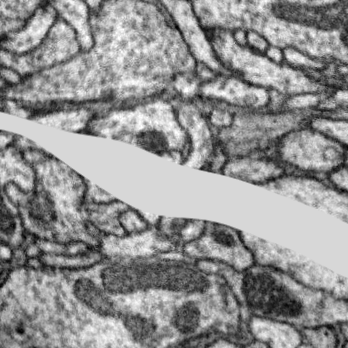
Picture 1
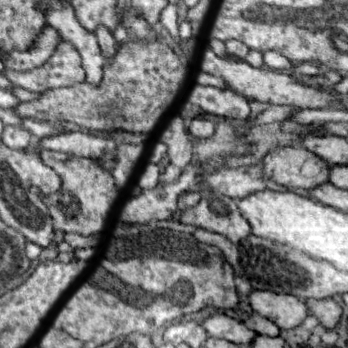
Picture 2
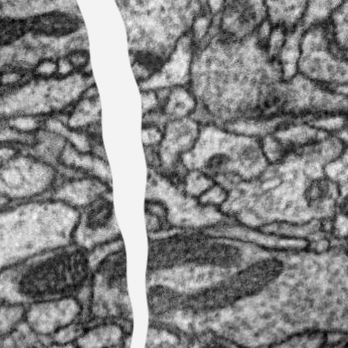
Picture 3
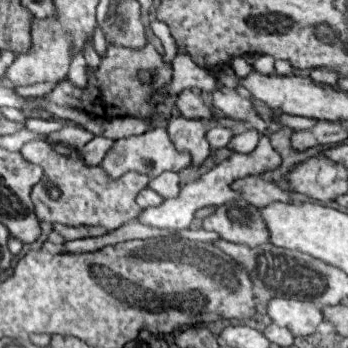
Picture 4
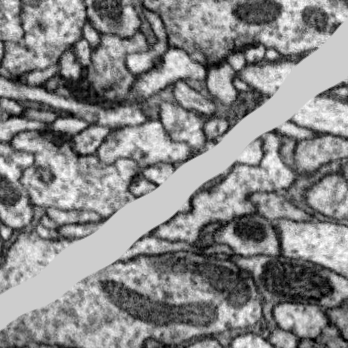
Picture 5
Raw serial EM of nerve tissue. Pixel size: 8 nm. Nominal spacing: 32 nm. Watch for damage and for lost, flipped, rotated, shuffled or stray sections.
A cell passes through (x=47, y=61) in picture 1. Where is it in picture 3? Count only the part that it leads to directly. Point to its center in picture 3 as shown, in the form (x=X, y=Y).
(x=317, y=63)

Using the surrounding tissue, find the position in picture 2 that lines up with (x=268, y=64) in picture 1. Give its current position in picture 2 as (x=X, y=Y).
(x=249, y=71)

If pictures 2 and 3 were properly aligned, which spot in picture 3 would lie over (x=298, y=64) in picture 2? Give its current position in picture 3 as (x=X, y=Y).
(x=21, y=72)

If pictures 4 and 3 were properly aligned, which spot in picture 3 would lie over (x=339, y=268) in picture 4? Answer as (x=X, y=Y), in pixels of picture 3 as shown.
(x=5, y=268)

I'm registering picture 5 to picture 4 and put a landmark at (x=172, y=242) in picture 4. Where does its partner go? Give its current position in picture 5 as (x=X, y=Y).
(x=181, y=255)

